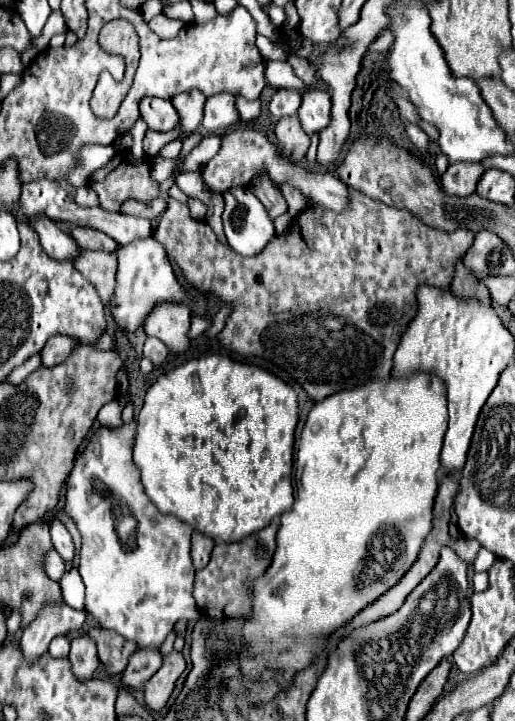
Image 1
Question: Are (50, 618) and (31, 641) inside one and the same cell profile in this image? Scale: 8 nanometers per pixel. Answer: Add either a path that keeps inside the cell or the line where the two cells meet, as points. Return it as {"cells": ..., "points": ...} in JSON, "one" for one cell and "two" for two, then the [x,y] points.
{"cells":"one","points":[[32,642]]}

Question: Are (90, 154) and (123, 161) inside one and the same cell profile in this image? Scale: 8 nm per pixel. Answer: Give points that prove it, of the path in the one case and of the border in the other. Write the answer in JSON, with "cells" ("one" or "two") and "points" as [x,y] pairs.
{"cells":"two","points":[[88,184],[88,180],[91,178],[91,175],[93,175],[93,173],[96,173],[99,169],[102,169],[118,153],[118,150]]}

